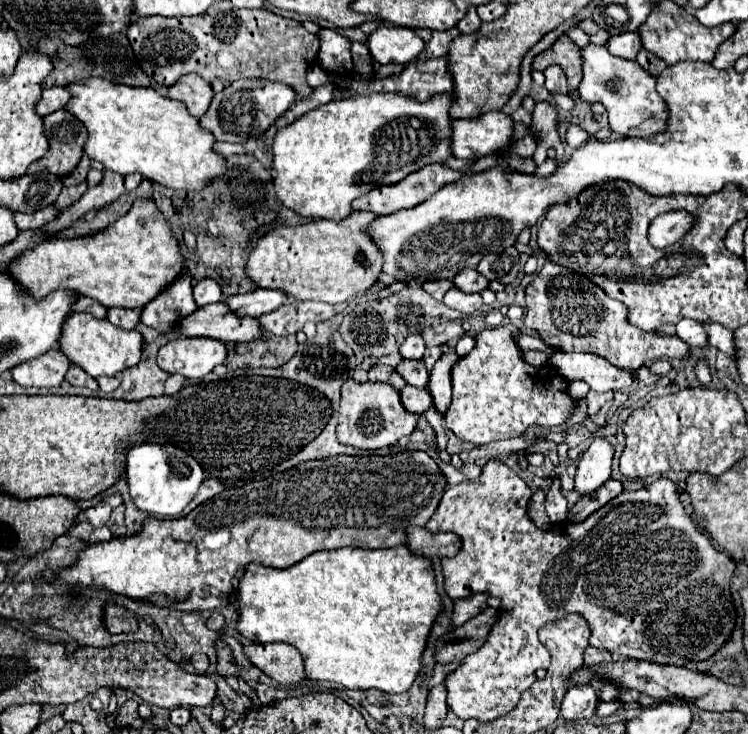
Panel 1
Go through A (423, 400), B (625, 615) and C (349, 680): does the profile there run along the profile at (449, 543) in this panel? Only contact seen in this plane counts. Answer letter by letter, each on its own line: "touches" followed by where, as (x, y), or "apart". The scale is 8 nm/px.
A: apart
B: touches (451, 532)
C: touches (414, 554)

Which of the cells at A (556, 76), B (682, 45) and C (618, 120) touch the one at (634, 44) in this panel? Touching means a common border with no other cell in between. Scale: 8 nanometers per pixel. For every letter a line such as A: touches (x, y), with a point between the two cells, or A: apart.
A: apart
B: touches (640, 39)
C: touches (617, 56)

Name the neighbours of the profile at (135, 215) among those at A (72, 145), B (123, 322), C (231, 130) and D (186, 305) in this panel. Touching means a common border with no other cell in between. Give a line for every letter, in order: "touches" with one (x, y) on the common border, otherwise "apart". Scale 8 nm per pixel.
A: apart
B: touches (124, 307)
C: apart
D: touches (162, 289)

